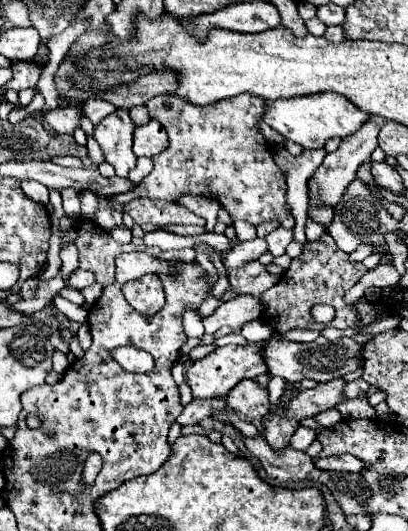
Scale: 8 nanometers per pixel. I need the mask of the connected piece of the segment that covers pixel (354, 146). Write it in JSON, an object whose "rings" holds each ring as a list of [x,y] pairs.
{"rings":[[[368,121],[354,137],[348,137],[342,141],[340,149],[334,151],[334,153],[326,153],[322,165],[312,173],[312,177],[308,179],[308,199],[314,203],[314,205],[324,205],[324,207],[336,207],[338,201],[342,201],[342,195],[346,193],[348,185],[356,179],[356,169],[366,161],[370,159],[370,153],[378,147],[378,131],[380,131],[380,125],[374,123],[374,121]]]}

